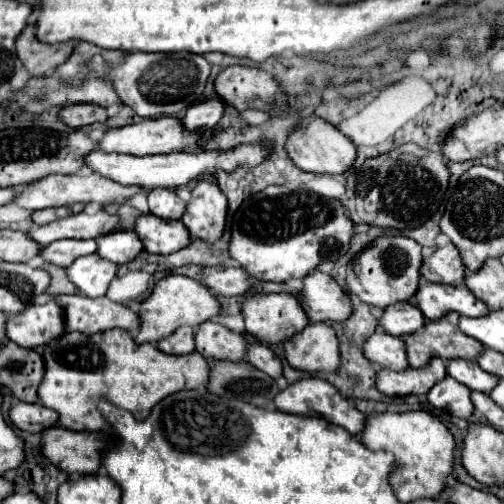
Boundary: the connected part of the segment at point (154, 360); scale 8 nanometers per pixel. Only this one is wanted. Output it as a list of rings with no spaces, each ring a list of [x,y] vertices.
[[[110,329],[96,335],[86,335],[80,331],[64,333],[62,337],[44,345],[40,355],[44,359],[44,377],[42,383],[38,385],[38,401],[44,407],[54,409],[58,413],[58,425],[72,431],[100,431],[102,427],[106,427],[106,421],[102,419],[96,407],[98,397],[106,397],[108,401],[134,413],[136,417],[146,417],[148,411],[172,391],[196,389],[198,385],[204,385],[204,379],[208,379],[208,361],[200,353],[178,355],[178,357],[166,355],[152,343],[136,345],[130,333],[120,329]]]

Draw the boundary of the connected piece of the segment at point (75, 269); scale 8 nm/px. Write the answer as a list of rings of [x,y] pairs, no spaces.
[[[92,253],[66,267],[66,275],[70,283],[86,297],[102,297],[116,275],[116,269],[116,263],[108,263],[106,259],[100,259],[96,253]]]

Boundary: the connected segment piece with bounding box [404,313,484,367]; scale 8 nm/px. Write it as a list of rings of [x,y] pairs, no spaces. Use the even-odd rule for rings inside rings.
[[[448,313],[438,321],[426,321],[424,329],[406,335],[406,357],[410,367],[424,367],[430,357],[476,359],[484,345],[464,335],[458,327],[458,313]]]

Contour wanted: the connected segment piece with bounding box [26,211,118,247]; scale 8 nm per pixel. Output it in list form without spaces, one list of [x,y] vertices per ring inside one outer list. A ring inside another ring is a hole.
[[[82,211],[78,215],[70,215],[66,219],[56,219],[42,227],[30,229],[26,235],[44,247],[58,239],[94,239],[96,235],[114,231],[116,225],[118,225],[118,215],[114,215],[114,213],[98,211],[94,215],[88,215]]]

